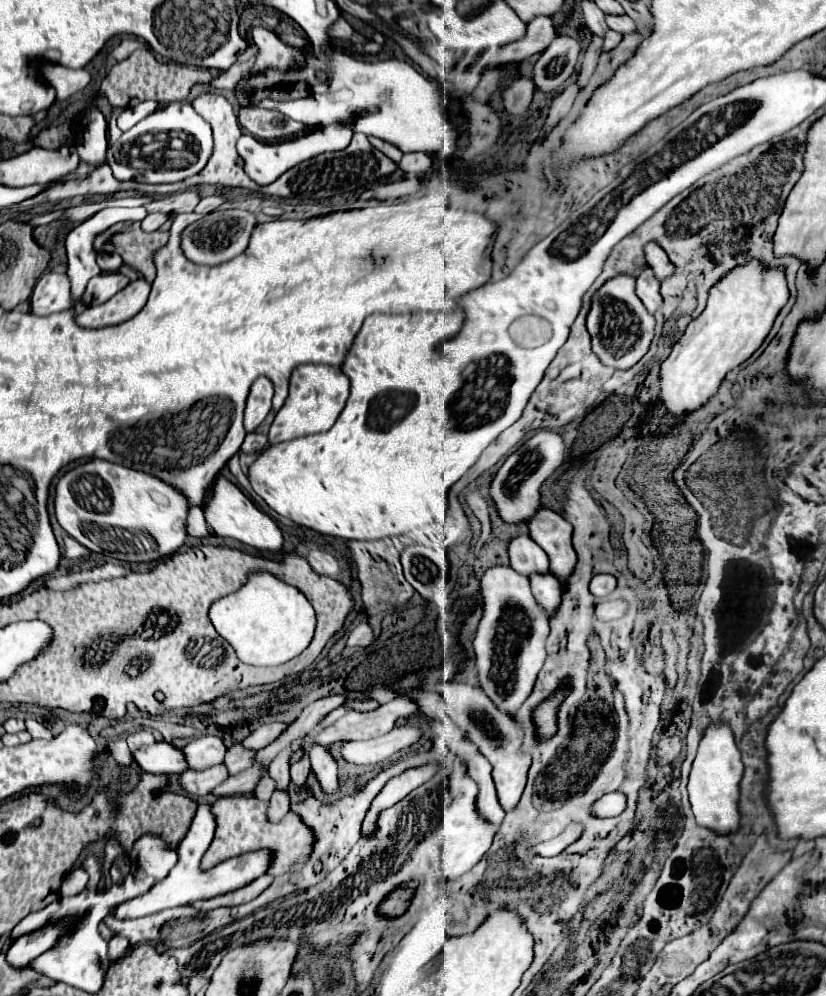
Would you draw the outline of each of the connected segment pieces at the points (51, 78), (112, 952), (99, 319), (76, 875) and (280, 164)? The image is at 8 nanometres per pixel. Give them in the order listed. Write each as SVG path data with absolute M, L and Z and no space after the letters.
M42 62L36 66L36 72L40 72L40 78L56 90L56 100L66 100L72 92L86 88L90 82L90 74L86 70L70 70L52 62Z
M115 935L108 943L109 957L112 961L119 959L129 947L129 940L119 935Z
M138 278L130 282L130 286L126 286L122 292L112 296L108 302L90 306L82 314L76 314L76 322L82 328L104 328L126 322L144 308L148 294L150 284L144 278Z
M82 868L72 870L61 884L60 895L72 896L78 894L86 886L86 882L88 882L88 874Z
M328 124L328 126L318 126L312 132L292 138L292 140L284 140L284 142L276 142L276 144L266 144L256 140L250 134L242 134L238 140L238 156L244 160L244 172L256 182L256 184L270 184L272 180L276 180L276 176L284 174L288 168L300 164L300 160L308 160L320 152L334 152L334 150L344 150L348 146L348 142L352 140L352 130L348 124Z

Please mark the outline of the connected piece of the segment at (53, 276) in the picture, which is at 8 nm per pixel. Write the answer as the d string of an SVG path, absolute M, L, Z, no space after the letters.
M44 272L30 296L30 310L36 316L48 316L62 312L72 304L70 298L70 280L66 274Z

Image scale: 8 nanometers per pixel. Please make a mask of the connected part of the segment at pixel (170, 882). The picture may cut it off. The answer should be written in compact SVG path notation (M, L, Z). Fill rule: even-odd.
M200 804L198 812L190 824L188 834L184 836L184 840L178 846L178 864L176 868L162 880L158 882L154 888L150 888L146 894L126 900L120 906L112 908L112 914L118 918L140 918L140 916L148 916L152 912L158 912L162 908L170 908L170 906L182 906L188 904L190 900L204 900L204 898L214 898L232 890L238 890L246 884L250 884L252 880L260 878L262 874L266 874L270 862L272 862L272 854L268 850L254 850L254 852L246 852L240 856L234 856L230 860L224 860L222 864L210 868L210 870L200 870L200 858L204 856L206 848L210 846L214 838L214 816L210 812L208 804Z

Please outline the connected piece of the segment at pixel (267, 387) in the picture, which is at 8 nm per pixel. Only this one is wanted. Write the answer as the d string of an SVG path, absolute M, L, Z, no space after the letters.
M262 376L252 384L250 394L246 398L246 410L244 410L246 432L252 432L268 416L272 408L272 396L274 396L274 388L268 378Z

